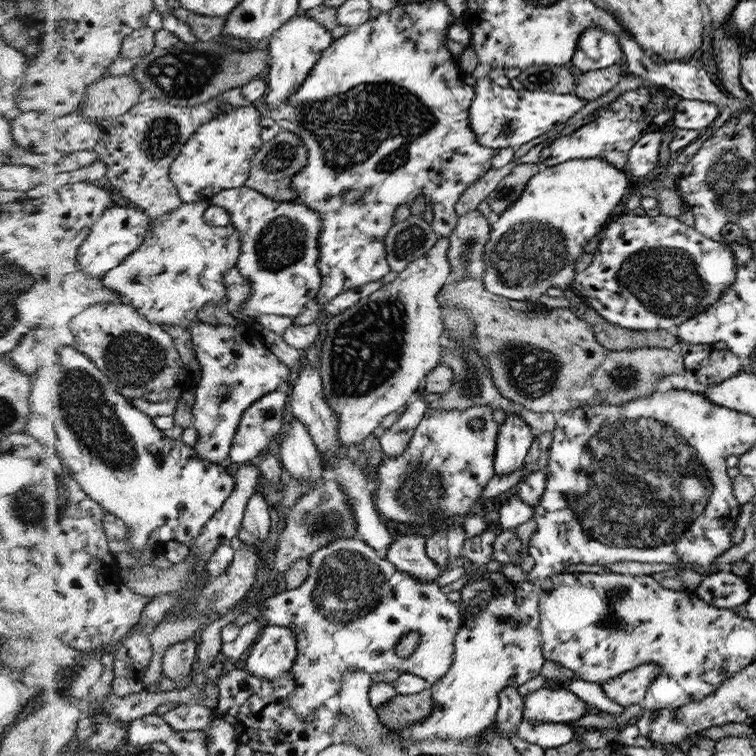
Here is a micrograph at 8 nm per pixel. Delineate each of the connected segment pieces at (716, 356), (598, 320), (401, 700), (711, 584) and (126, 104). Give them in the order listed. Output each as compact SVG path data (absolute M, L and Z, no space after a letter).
M690 344L686 354L685 370L682 374L670 374L659 380L658 390L666 392L672 389L688 390L704 394L709 386L720 384L742 371L742 360L730 349L716 349L714 344Z
M587 306L586 311L580 310L584 320L593 325L594 332L597 332L597 339L606 348L615 351L636 350L640 348L671 348L680 342L674 331L653 331L653 330L628 330L616 326L600 316L594 308Z
M431 688L408 696L396 696L394 699L375 708L380 721L388 729L403 729L424 722L433 712L433 694Z
M725 569L703 576L701 583L694 587L693 591L706 601L706 604L727 609L744 604L752 595L743 577Z
M110 76L99 80L89 88L82 112L92 120L116 118L130 112L142 102L143 86L138 78L129 76Z

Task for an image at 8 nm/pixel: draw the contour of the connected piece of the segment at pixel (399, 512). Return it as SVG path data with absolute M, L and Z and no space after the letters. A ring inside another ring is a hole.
M474 406L466 410L438 409L425 412L424 417L412 438L408 448L398 458L388 458L382 455L382 460L376 468L378 475L378 492L376 492L376 506L379 512L389 520L413 526L445 526L444 520L454 521L456 516L468 514L480 500L480 494L485 492L486 485L496 475L497 437L500 426L494 422L494 409L488 406ZM472 418L482 418L484 428L480 432L472 432L468 428Z

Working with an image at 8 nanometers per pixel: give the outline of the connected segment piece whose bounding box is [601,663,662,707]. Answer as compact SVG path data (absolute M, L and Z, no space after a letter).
M643 664L640 667L633 668L632 671L610 679L601 688L608 698L620 706L641 704L649 692L650 683L661 674L661 670L660 664Z

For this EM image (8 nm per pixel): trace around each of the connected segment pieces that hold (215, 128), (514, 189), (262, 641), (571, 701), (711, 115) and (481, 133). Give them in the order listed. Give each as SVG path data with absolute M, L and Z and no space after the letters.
M243 106L226 112L198 129L171 168L171 179L177 184L186 203L211 202L221 192L246 187L253 171L254 158L265 145L263 119L266 112Z
M521 163L516 165L487 196L493 217L503 215L510 206L518 202L518 197L525 190L534 174L538 174L542 163Z
M269 625L253 646L243 667L254 676L276 680L293 670L297 652L298 640L292 628Z
M543 687L523 698L523 718L534 722L570 723L590 711L586 701L565 689Z
M682 99L672 116L677 129L692 129L704 132L718 118L718 107L710 101Z
M491 78L476 79L472 83L477 94L474 95L474 104L470 109L470 120L473 121L477 140L486 148L518 148L558 124L564 124L585 105L585 100L574 92L556 94L528 89L515 90L511 86L499 86Z

